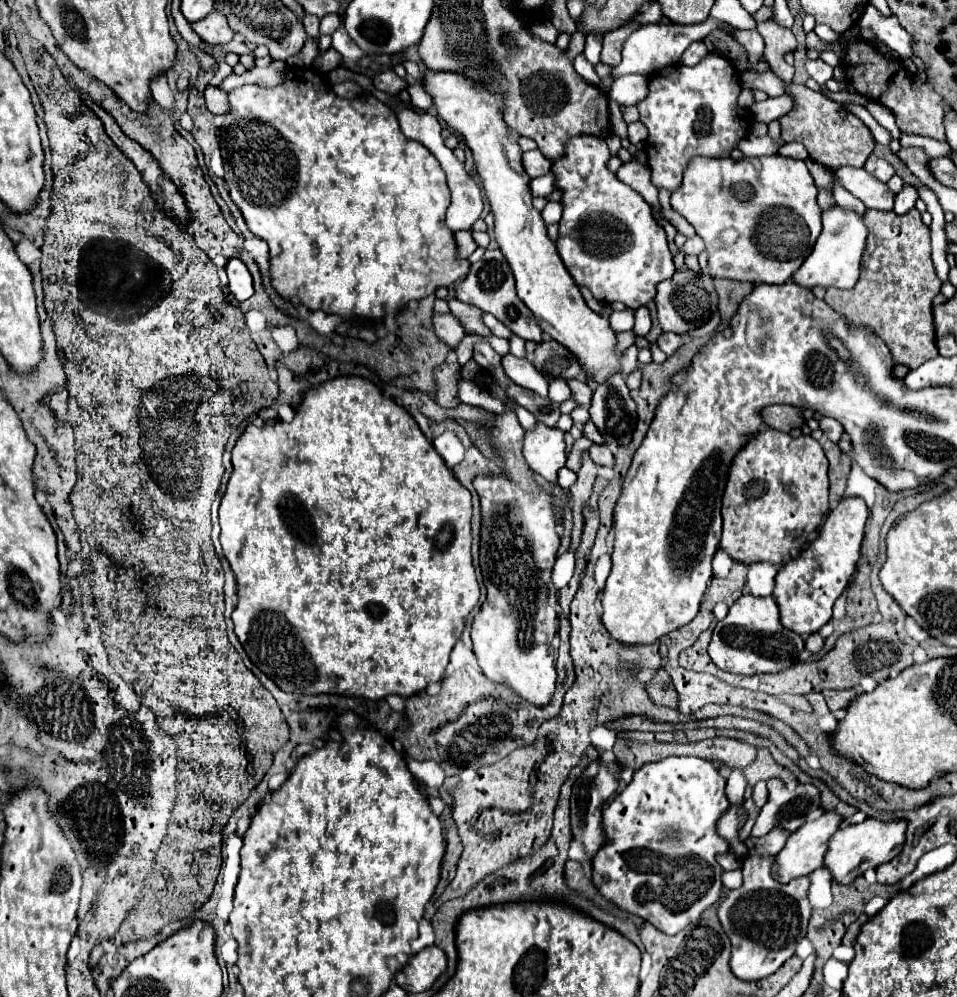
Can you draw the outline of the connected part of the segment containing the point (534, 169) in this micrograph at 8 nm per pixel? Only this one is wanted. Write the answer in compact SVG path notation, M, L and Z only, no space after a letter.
M539 150L523 152L523 166L531 178L537 178L537 176L551 172L551 162Z

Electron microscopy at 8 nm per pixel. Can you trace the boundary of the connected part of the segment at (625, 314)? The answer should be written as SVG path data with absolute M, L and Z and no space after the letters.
M623 310L623 312L613 312L609 316L609 322L611 322L611 328L615 332L627 332L633 328L633 322L635 322L635 312L633 310Z

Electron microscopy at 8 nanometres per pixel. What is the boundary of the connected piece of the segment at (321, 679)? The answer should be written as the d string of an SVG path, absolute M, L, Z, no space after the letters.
M337 376L333 380L327 380L319 386L309 388L299 406L295 408L295 418L293 422L283 422L277 420L273 424L265 422L263 426L253 426L249 424L245 428L245 432L237 438L235 448L231 452L231 462L233 462L233 474L229 478L225 496L221 500L219 506L219 524L221 524L221 534L219 534L219 542L223 546L223 556L229 560L231 570L235 572L237 578L237 608L233 612L233 624L235 624L235 634L241 642L241 646L245 648L247 656L251 658L251 662L263 672L267 674L279 688L283 688L285 692L301 692L301 694L343 694L343 696L361 696L361 698L371 698L371 700L381 700L389 694L399 694L399 696L413 696L421 690L427 688L427 684L431 682L439 682L443 678L443 672L449 664L449 654L455 646L455 642L459 640L463 628L465 628L465 618L469 616L469 612L475 608L475 604L479 602L479 584L475 580L475 568L471 562L471 492L453 476L453 472L447 468L447 464L443 462L443 458L439 456L439 452L435 450L435 446L431 444L431 440L421 432L421 428L417 426L417 422L413 420L413 416L397 402L393 402L391 398L383 396L383 392L367 378L363 376Z

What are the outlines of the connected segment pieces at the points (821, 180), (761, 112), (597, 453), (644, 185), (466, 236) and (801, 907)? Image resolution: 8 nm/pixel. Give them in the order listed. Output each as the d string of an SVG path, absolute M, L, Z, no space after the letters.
M807 158L807 160L805 160L805 164L807 164L807 168L809 168L811 176L815 178L815 184L817 184L819 188L829 188L829 190L831 190L831 184L833 184L831 170L829 170L829 168L825 168L825 166L821 166L821 164L817 164L817 162L815 162L815 160L811 160L811 158Z
M783 94L777 98L767 98L765 102L755 102L751 106L751 112L757 122L769 124L773 120L779 120L787 112L791 112L791 108L793 108L793 98L789 94Z
M593 444L591 448L589 448L589 456L591 456L591 460L595 462L595 464L599 464L599 466L613 466L615 464L615 456L611 454L611 450L603 444L603 446L597 446L597 444Z
M641 162L623 164L617 170L617 178L623 184L631 186L635 192L639 192L661 214L661 206L659 206L659 200L657 200L657 188L651 184L651 172L645 164L641 164Z
M469 230L455 232L455 242L457 242L457 256L459 258L469 258L475 252L475 248L477 248L477 244L473 242Z
M745 854L741 862L743 886L731 890L717 910L723 930L733 946L731 970L741 980L759 980L773 974L795 954L799 940L807 934L807 922L811 916L807 888L811 880L801 876L793 878L789 884L781 884L773 878L773 860L775 856Z

